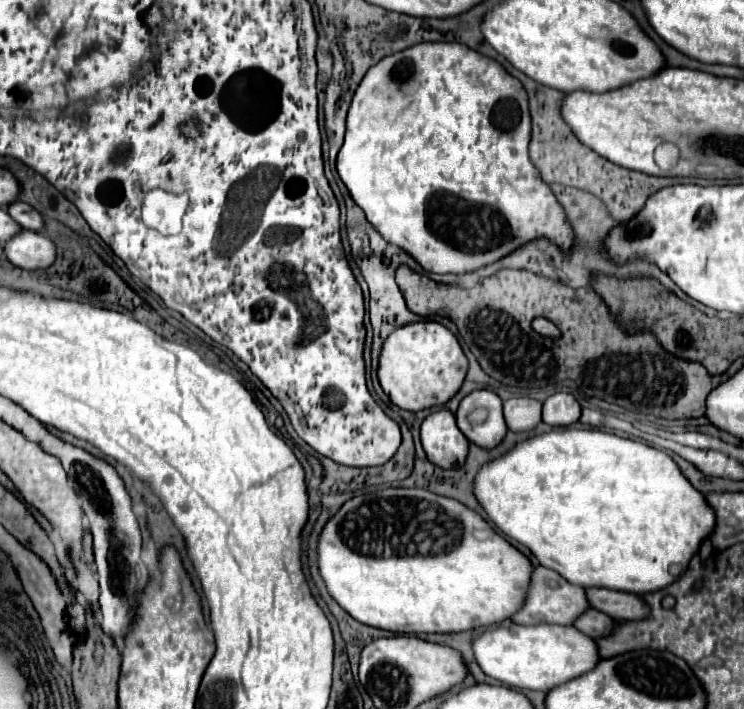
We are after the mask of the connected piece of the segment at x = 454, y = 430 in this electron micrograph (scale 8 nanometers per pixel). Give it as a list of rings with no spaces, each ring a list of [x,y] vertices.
[[[438,410],[426,416],[420,436],[424,452],[432,464],[452,468],[466,460],[468,438],[458,430],[456,418],[450,410]]]

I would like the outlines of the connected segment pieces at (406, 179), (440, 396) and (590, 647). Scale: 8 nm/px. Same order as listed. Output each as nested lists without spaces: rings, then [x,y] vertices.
[[[424,42],[410,46],[398,54],[384,56],[378,64],[374,64],[352,98],[346,122],[346,138],[336,158],[336,170],[346,184],[352,200],[364,210],[368,222],[376,228],[376,232],[390,244],[410,252],[410,256],[426,270],[434,274],[472,274],[480,268],[486,268],[500,258],[512,254],[528,242],[546,238],[556,244],[564,254],[570,254],[576,246],[574,230],[568,222],[566,210],[558,202],[552,188],[542,180],[538,168],[530,162],[528,156],[530,142],[530,112],[528,112],[528,96],[520,84],[520,80],[512,78],[496,60],[478,54],[476,50],[458,44],[458,42]]]
[[[420,320],[398,326],[384,342],[378,358],[378,378],[392,400],[402,410],[418,412],[424,408],[446,404],[462,386],[468,360],[458,338],[434,320]]]
[[[510,620],[496,626],[488,626],[488,630],[474,636],[472,650],[476,664],[482,668],[484,674],[500,680],[510,688],[542,692],[584,674],[588,668],[592,670],[600,660],[594,640],[578,632],[574,626],[558,624],[520,626]]]

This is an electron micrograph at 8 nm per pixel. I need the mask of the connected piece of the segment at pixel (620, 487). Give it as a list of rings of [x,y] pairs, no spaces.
[[[556,428],[546,434],[538,434],[526,440],[516,442],[514,448],[510,448],[504,456],[494,458],[486,462],[476,478],[474,478],[474,496],[478,504],[486,510],[490,520],[510,538],[526,546],[542,566],[552,568],[560,576],[564,576],[572,584],[580,584],[584,588],[588,586],[600,586],[600,588],[610,588],[610,590],[622,590],[622,592],[634,592],[634,594],[646,594],[646,592],[656,592],[668,586],[670,582],[678,580],[680,574],[686,570],[690,558],[698,550],[700,542],[712,532],[714,528],[714,512],[708,506],[706,498],[694,490],[694,486],[682,476],[680,468],[676,462],[658,448],[652,448],[644,442],[636,442],[630,438],[620,438],[616,434],[600,432],[600,430],[578,430],[578,428]]]

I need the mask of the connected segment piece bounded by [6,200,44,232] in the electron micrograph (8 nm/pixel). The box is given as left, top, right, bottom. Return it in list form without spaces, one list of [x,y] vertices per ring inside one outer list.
[[[20,200],[8,204],[6,212],[8,212],[22,228],[26,228],[26,230],[36,230],[36,232],[38,232],[38,230],[42,230],[42,226],[44,226],[42,216],[40,216],[30,204],[24,204],[24,202],[20,202]]]

